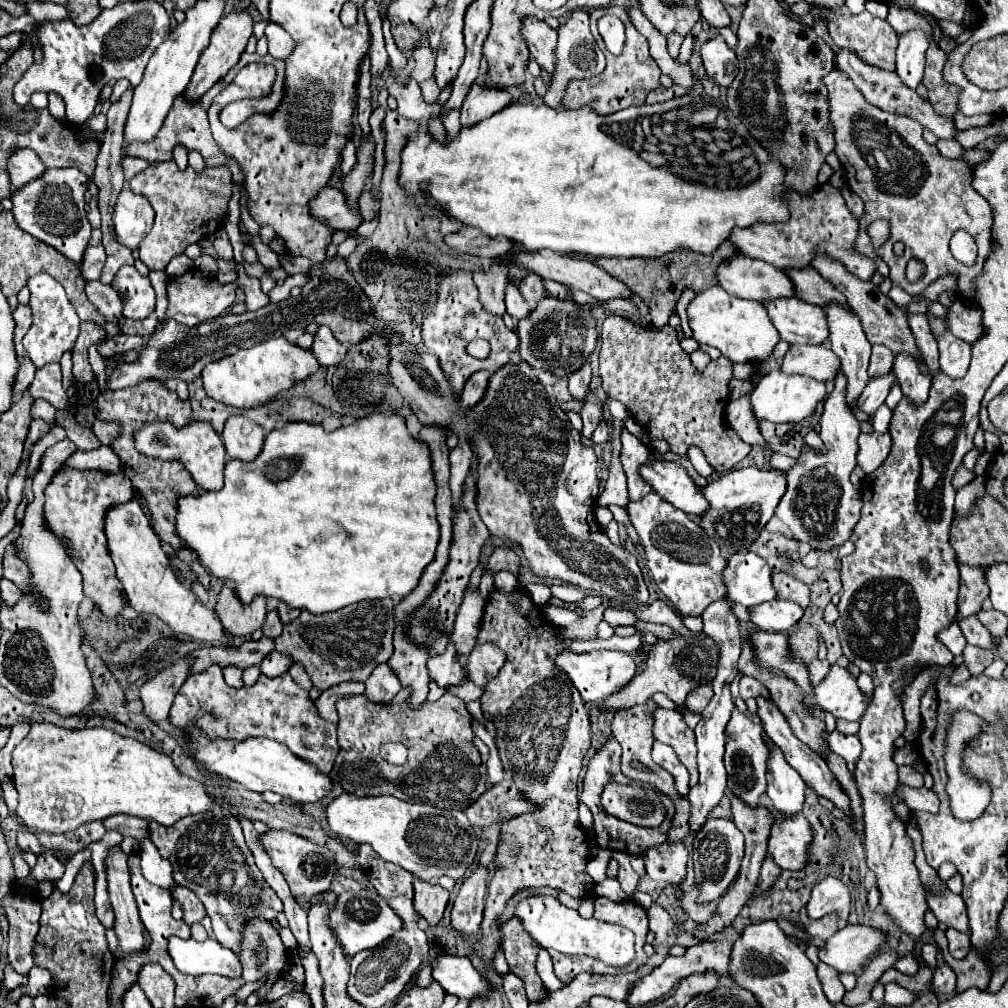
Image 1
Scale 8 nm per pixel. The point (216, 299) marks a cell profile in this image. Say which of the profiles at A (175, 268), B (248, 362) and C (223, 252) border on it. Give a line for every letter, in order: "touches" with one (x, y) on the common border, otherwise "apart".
A: touches (180, 274)
B: apart
C: apart

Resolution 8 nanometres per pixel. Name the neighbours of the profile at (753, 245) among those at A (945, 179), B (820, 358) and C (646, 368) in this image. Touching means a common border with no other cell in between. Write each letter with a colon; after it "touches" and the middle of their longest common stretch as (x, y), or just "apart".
A: touches (855, 244)
B: apart
C: apart

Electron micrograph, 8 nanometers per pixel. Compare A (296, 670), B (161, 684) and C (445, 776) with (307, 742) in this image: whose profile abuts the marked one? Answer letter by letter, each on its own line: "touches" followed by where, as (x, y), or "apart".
A: touches (295, 682)
B: touches (175, 695)
C: touches (338, 748)

